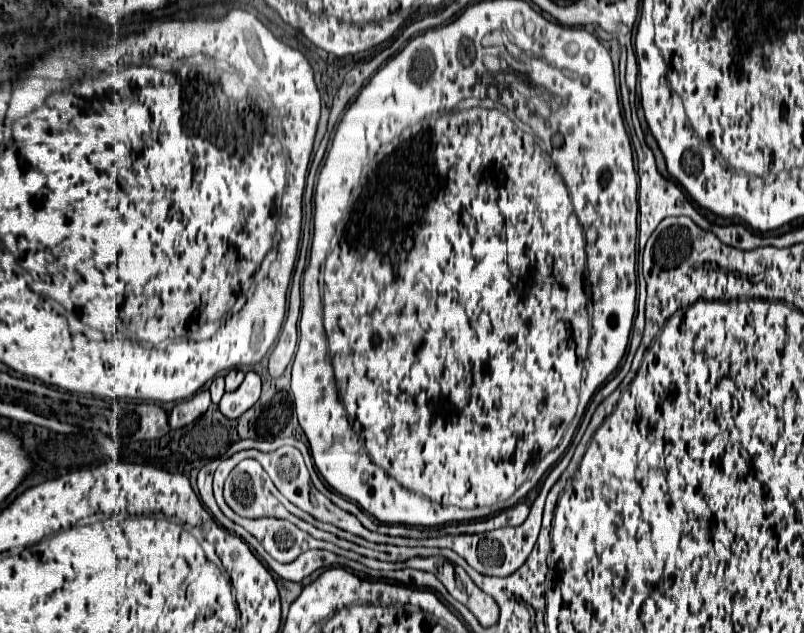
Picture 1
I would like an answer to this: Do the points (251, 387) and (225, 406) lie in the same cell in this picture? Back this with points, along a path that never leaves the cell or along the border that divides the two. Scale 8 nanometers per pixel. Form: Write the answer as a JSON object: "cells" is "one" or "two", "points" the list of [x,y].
{"cells":"one","points":[[238,397]]}

